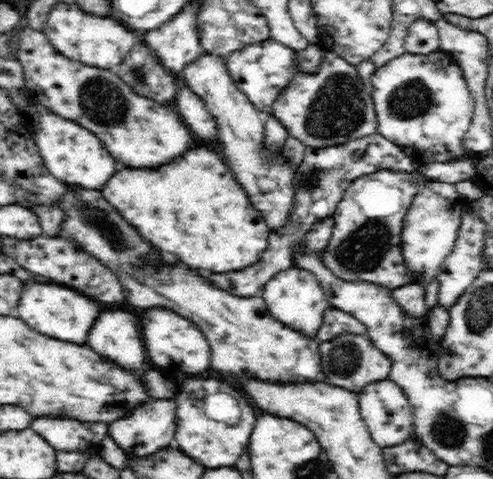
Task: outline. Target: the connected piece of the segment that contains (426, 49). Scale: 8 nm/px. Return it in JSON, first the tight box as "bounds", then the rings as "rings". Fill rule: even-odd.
{"bounds":[404,17,440,55],"rings":[[[415,17],[408,26],[404,49],[414,55],[430,55],[440,50],[439,29],[436,21]]]}

